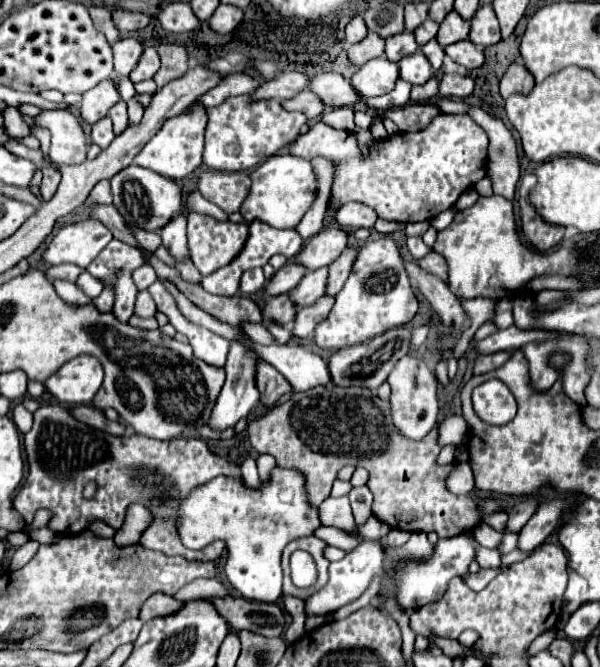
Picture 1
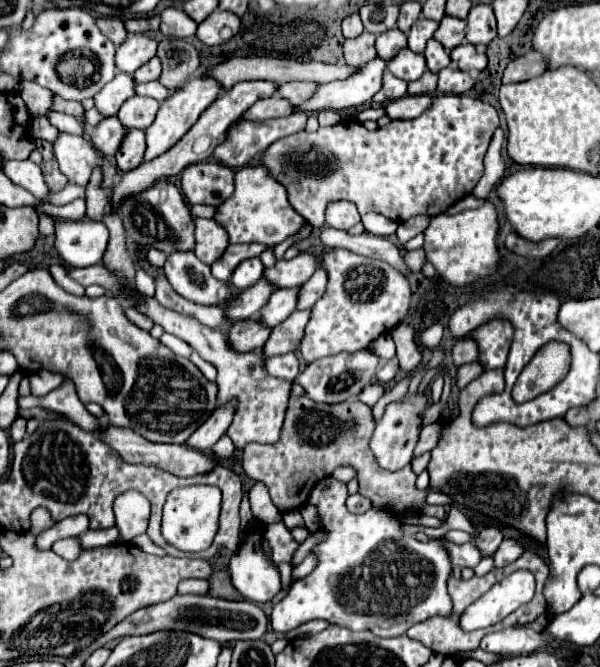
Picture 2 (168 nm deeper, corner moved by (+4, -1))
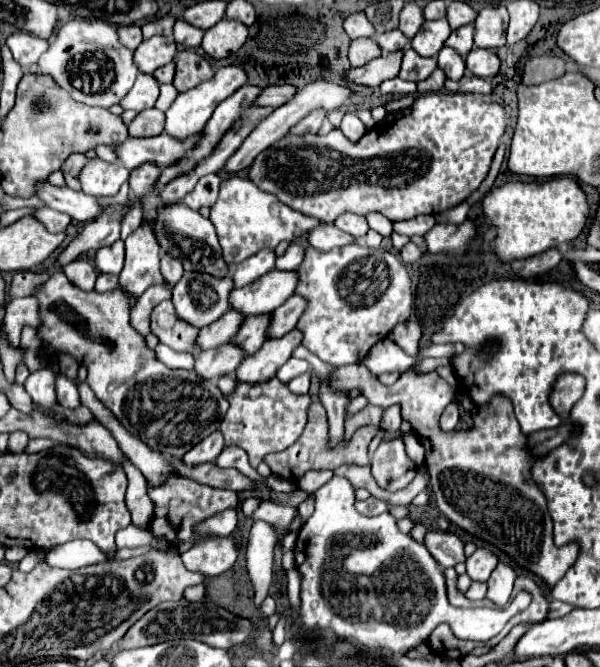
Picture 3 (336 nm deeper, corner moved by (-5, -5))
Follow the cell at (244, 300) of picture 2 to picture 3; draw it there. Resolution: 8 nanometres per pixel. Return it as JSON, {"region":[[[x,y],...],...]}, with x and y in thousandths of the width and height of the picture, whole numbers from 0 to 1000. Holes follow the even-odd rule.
{"region":[[[378,466],[365,481],[358,481],[352,487],[332,493],[332,502],[325,508],[328,523],[342,526],[342,523],[355,523],[355,520],[365,520],[365,517],[378,514],[388,505],[392,493],[398,493],[402,478],[405,475],[398,475],[398,469]]]}

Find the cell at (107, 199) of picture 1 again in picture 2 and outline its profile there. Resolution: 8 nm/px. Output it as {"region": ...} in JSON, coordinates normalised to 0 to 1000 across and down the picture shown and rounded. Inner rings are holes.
{"region":[[[123,298],[113,307],[90,310],[90,307],[73,307],[73,316],[97,325],[97,328],[137,328],[143,325],[143,301],[140,298]]]}

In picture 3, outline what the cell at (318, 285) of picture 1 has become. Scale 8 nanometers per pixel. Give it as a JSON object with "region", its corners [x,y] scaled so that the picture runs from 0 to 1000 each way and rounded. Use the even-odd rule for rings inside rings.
{"region":[[[442,472],[442,475],[408,475],[398,496],[392,499],[392,505],[382,514],[402,520],[408,532],[425,529],[442,514],[438,499],[445,496],[445,475],[448,472]]]}

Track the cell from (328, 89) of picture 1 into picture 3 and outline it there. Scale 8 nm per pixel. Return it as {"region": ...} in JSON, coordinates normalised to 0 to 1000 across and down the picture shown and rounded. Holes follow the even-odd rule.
{"region":[[[452,127],[452,130],[438,130],[435,133],[435,139],[428,142],[422,157],[465,160],[475,151],[482,151],[488,142],[492,142],[492,130],[485,130],[485,127]]]}

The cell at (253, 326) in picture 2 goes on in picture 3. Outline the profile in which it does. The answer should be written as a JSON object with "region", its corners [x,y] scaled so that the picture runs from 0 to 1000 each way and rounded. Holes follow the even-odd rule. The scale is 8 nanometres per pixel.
{"region":[[[375,514],[365,517],[358,523],[348,526],[335,526],[325,535],[325,550],[322,556],[335,565],[335,568],[365,568],[372,562],[385,562],[392,556],[392,547],[398,547],[398,541],[405,541],[408,529],[402,529],[398,520]]]}

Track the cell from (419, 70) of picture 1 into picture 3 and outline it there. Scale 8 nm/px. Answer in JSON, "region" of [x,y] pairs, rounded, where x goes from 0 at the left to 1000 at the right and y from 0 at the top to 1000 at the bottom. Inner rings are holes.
{"region":[[[678,73],[672,82],[672,94],[668,94],[668,106],[665,115],[678,118],[678,121],[705,121],[712,118],[728,100],[728,85],[702,85],[695,76]]]}

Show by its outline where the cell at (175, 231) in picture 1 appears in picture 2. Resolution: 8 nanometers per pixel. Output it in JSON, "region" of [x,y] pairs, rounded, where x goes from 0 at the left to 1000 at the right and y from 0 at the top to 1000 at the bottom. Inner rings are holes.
{"region":[[[287,376],[277,385],[273,409],[293,439],[333,457],[373,457],[383,448],[383,430],[357,421],[350,400],[337,397],[320,376]]]}

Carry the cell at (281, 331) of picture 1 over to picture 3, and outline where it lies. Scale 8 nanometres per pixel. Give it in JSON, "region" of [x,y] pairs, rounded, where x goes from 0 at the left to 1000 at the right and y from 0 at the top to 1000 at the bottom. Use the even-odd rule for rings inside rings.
{"region":[[[485,535],[485,541],[478,541],[475,547],[465,550],[462,568],[472,571],[472,574],[478,574],[482,568],[488,568],[488,565],[508,559],[512,553],[515,553],[515,544],[512,544],[512,541],[505,541],[505,538],[488,538],[488,535]]]}

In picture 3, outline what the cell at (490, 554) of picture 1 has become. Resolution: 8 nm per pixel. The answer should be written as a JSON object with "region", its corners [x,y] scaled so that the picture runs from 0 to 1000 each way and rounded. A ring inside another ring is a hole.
{"region":[[[715,796],[708,802],[708,820],[735,850],[758,850],[762,844],[775,841],[772,811],[755,799]]]}

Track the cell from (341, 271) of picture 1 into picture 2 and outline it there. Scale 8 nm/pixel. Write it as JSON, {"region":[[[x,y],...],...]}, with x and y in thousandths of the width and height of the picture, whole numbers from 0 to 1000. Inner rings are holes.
{"region":[[[530,400],[527,409],[517,415],[517,421],[503,427],[503,436],[497,442],[497,463],[517,463],[543,439],[543,427],[547,427],[547,409],[543,403]]]}

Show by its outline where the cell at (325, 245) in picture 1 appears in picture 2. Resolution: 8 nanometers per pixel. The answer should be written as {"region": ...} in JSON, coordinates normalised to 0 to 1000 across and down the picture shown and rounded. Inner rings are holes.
{"region":[[[497,379],[490,388],[460,391],[457,400],[440,406],[440,415],[450,418],[460,430],[497,430],[523,412],[530,388],[530,379]]]}

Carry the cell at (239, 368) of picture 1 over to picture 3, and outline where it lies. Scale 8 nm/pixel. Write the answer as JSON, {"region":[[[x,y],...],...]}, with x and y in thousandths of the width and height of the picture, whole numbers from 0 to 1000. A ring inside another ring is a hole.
{"region":[[[358,646],[352,655],[338,658],[332,667],[325,667],[318,676],[305,682],[305,694],[312,700],[328,700],[335,694],[355,694],[365,679],[372,676],[372,652]]]}

